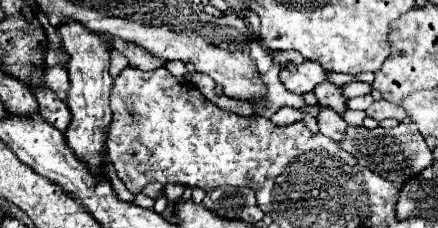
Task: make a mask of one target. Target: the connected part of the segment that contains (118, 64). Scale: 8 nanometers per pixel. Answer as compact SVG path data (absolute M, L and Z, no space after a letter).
M112 50L110 52L110 76L118 76L120 70L124 70L128 66L128 60L118 52L118 50Z

